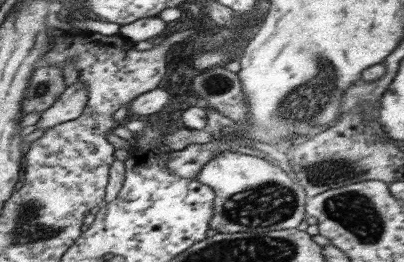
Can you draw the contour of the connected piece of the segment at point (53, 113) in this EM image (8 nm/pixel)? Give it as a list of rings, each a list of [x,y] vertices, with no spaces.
[[[78,79],[74,84],[67,87],[67,91],[53,107],[41,114],[41,119],[36,123],[36,127],[46,131],[54,126],[79,119],[89,100],[89,85]]]

